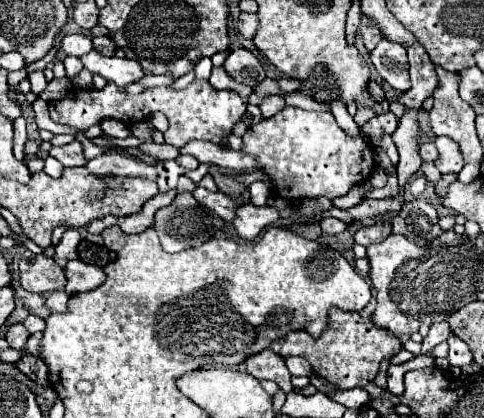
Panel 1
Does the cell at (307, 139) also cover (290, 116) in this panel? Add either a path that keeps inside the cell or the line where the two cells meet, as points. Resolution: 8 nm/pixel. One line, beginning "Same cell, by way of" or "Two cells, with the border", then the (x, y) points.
Same cell, by way of (294, 129)

